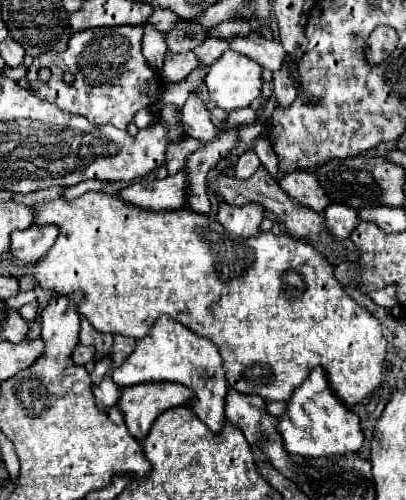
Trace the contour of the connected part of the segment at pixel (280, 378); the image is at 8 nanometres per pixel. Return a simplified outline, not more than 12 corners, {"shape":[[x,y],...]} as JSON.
{"shape":[[88,191],[36,283],[102,333],[160,315],[228,385],[290,401],[314,367],[356,405],[380,321],[288,233]]}

